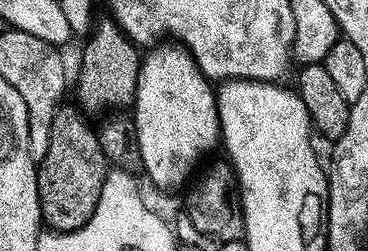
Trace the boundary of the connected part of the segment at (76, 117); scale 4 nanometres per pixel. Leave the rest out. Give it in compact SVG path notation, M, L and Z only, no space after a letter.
M60 104L52 115L48 149L37 165L42 224L56 233L71 233L89 220L109 172L109 162L99 146L98 134L87 126L84 114L72 105Z

